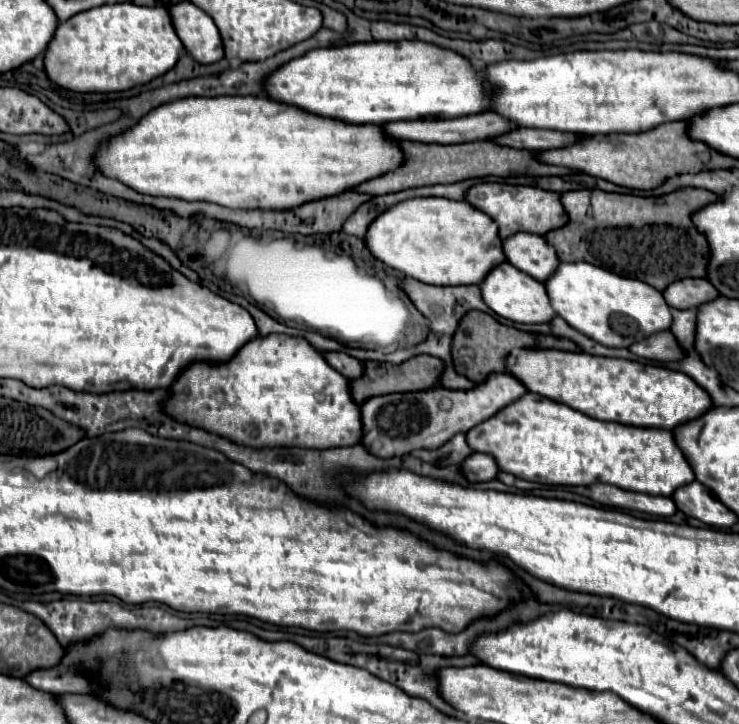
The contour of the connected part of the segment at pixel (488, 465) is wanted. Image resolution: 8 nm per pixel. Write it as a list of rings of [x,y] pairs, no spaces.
[[[472,453],[468,459],[462,463],[462,471],[468,481],[492,481],[498,477],[500,467],[492,455],[486,453]]]

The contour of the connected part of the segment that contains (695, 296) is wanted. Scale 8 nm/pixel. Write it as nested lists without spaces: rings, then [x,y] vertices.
[[[682,279],[678,283],[670,283],[662,295],[674,309],[694,309],[706,301],[716,299],[718,291],[706,279]]]

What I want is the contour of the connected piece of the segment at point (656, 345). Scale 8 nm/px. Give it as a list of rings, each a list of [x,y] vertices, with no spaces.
[[[660,331],[658,335],[650,335],[650,339],[642,339],[642,343],[634,343],[634,347],[628,347],[628,349],[634,355],[652,359],[652,361],[682,359],[682,349],[678,347],[678,343],[670,331]]]

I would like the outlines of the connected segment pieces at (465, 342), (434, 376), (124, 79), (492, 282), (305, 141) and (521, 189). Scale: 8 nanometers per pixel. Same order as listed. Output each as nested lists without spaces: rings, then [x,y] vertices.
[[[470,311],[470,315],[466,315],[462,319],[462,323],[454,335],[454,343],[452,343],[456,371],[466,375],[474,383],[484,383],[490,373],[508,373],[506,359],[508,359],[508,355],[512,355],[516,351],[516,347],[518,349],[534,349],[534,347],[538,347],[538,343],[536,343],[534,335],[524,333],[514,327],[504,327],[488,313]]]
[[[420,355],[414,357],[402,365],[390,365],[390,363],[364,363],[366,365],[366,373],[364,377],[356,379],[350,383],[352,387],[352,397],[358,405],[362,405],[366,399],[374,397],[374,395],[390,395],[390,393],[406,393],[406,391],[426,391],[426,389],[434,389],[440,387],[440,375],[444,373],[444,363],[438,357],[428,357],[428,355]]]
[[[114,3],[82,11],[66,23],[60,23],[46,49],[44,65],[48,77],[64,89],[80,93],[108,93],[124,91],[164,75],[176,65],[182,51],[184,45],[176,35],[166,7]]]
[[[500,263],[496,265],[480,283],[480,293],[486,305],[498,313],[504,319],[516,321],[516,323],[546,323],[550,321],[556,313],[548,301],[548,295],[544,291],[544,285],[532,279],[530,275],[518,271],[510,263]]]
[[[184,97],[176,99],[164,105],[154,107],[148,111],[136,125],[126,129],[120,135],[114,135],[106,147],[102,147],[102,155],[98,155],[98,167],[106,171],[106,177],[118,179],[130,189],[136,189],[138,193],[144,195],[154,195],[154,197],[176,197],[176,199],[186,199],[186,201],[210,201],[218,203],[222,207],[230,209],[286,209],[286,207],[298,207],[306,201],[338,195],[342,191],[348,191],[356,187],[358,183],[378,177],[386,171],[392,171],[402,163],[402,151],[394,147],[394,141],[384,137],[380,127],[358,127],[358,125],[348,125],[348,123],[338,123],[334,119],[318,119],[318,115],[306,115],[306,111],[298,111],[298,107],[286,107],[284,103],[274,103],[266,97]]]
[[[478,183],[472,185],[472,189],[466,191],[464,201],[468,201],[472,207],[486,213],[500,229],[498,235],[506,239],[508,235],[514,235],[518,231],[546,235],[552,229],[562,227],[568,221],[568,215],[560,203],[560,193],[544,191],[540,187],[530,185],[506,185],[506,183]]]

